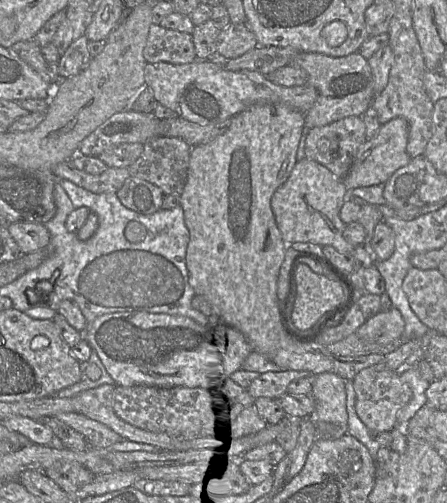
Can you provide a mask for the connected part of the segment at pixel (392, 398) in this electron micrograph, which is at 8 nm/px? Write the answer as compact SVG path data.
M385 365L361 370L352 381L356 394L355 410L371 432L391 432L398 425L398 413L412 398L410 386L400 378L400 372Z

